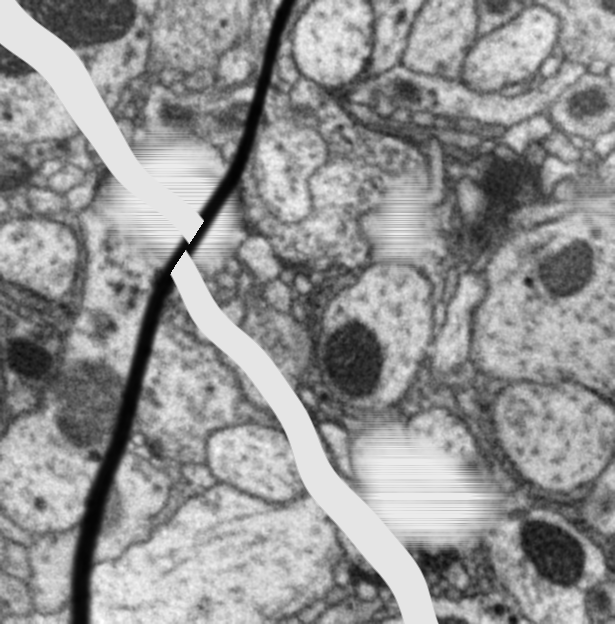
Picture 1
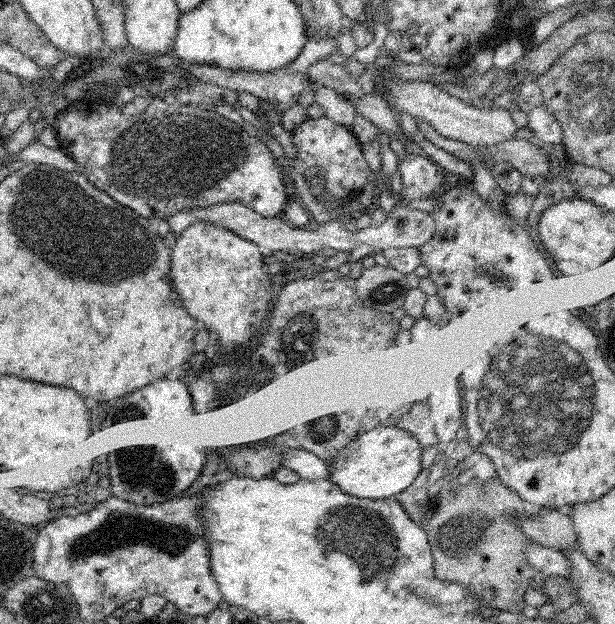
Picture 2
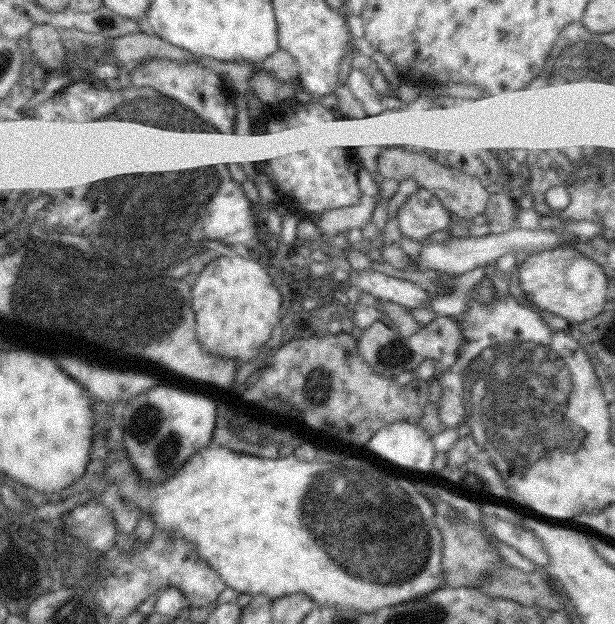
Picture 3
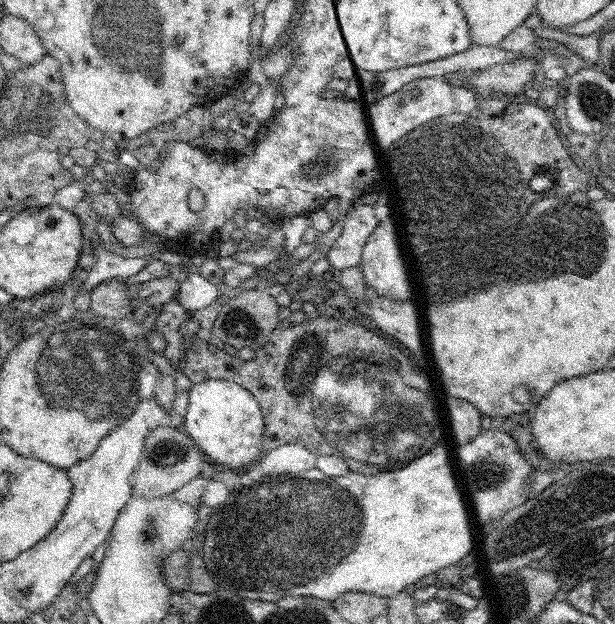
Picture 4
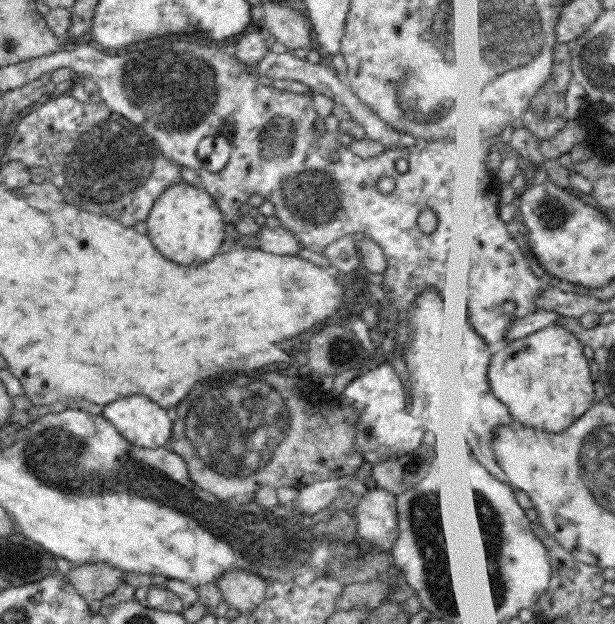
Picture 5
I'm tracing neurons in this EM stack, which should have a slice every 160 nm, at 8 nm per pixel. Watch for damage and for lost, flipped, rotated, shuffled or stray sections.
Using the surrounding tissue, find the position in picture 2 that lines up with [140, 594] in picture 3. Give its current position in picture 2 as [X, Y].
[127, 586]

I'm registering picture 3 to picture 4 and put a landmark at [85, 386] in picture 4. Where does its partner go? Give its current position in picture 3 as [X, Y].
[536, 416]

